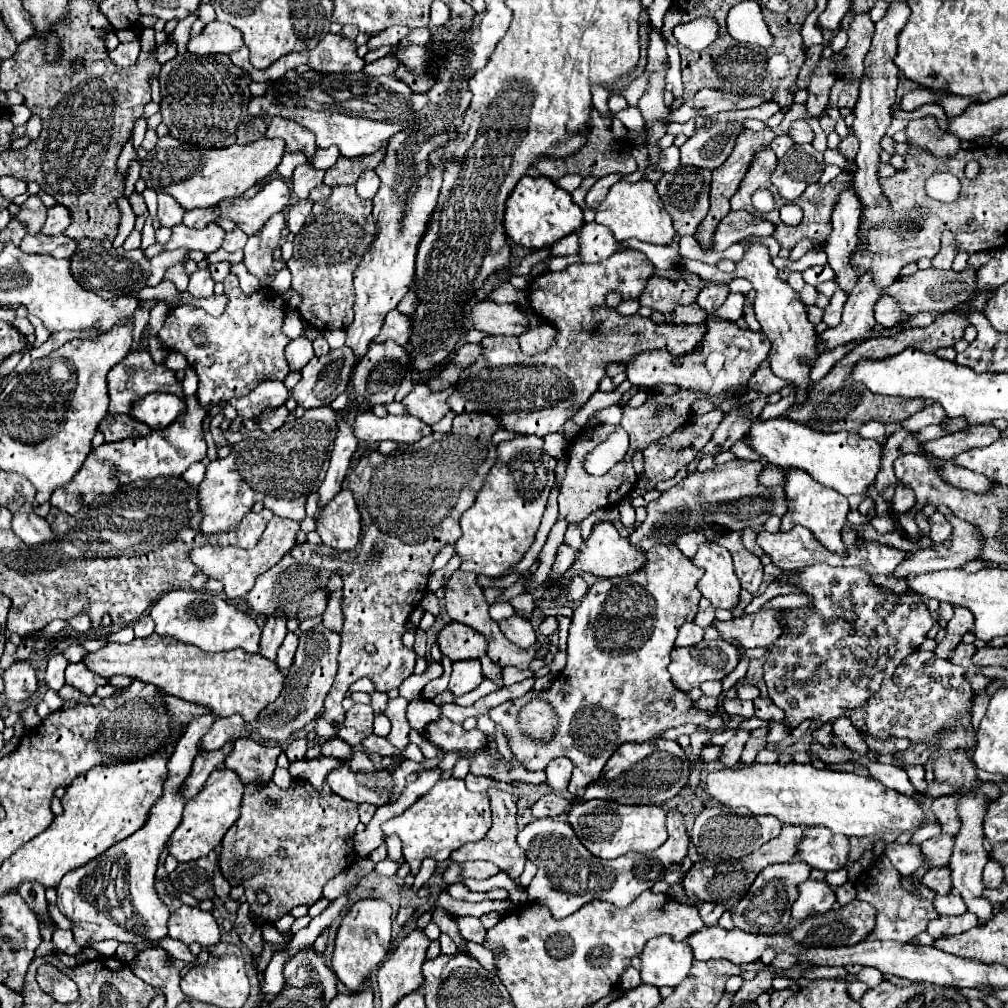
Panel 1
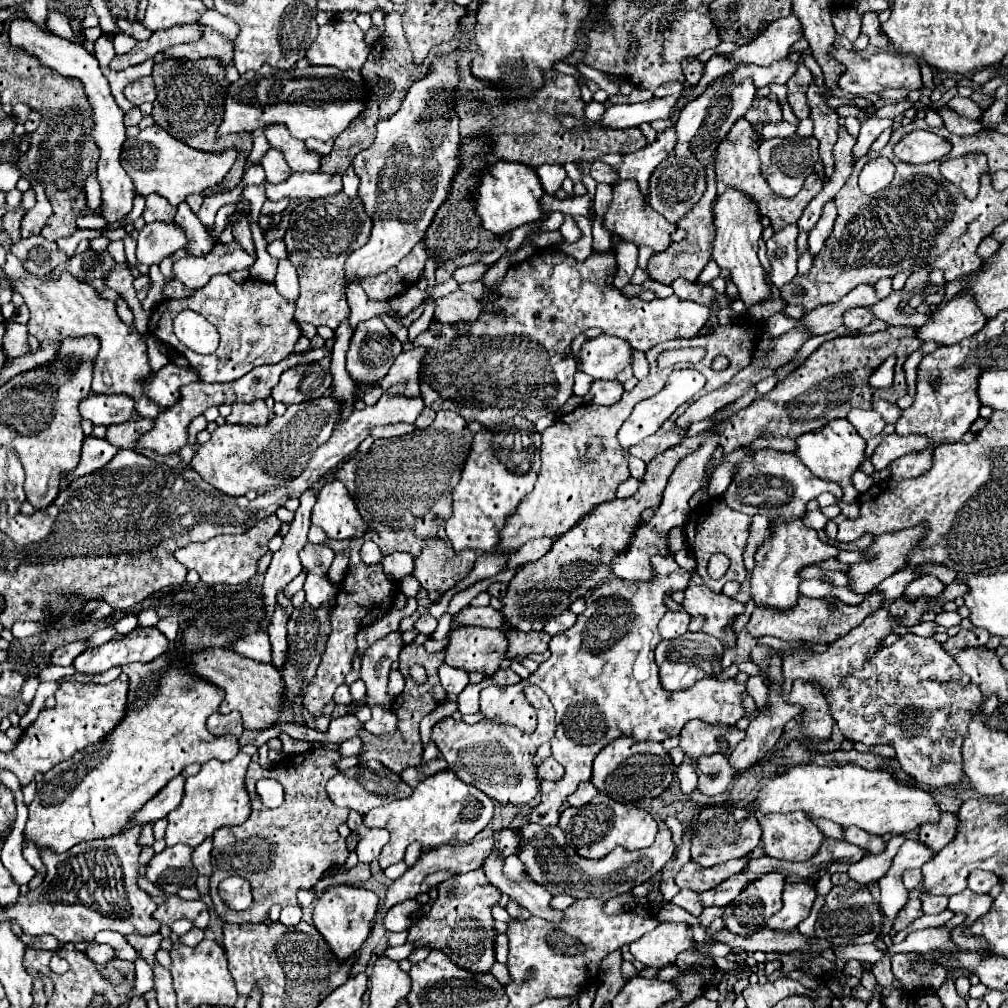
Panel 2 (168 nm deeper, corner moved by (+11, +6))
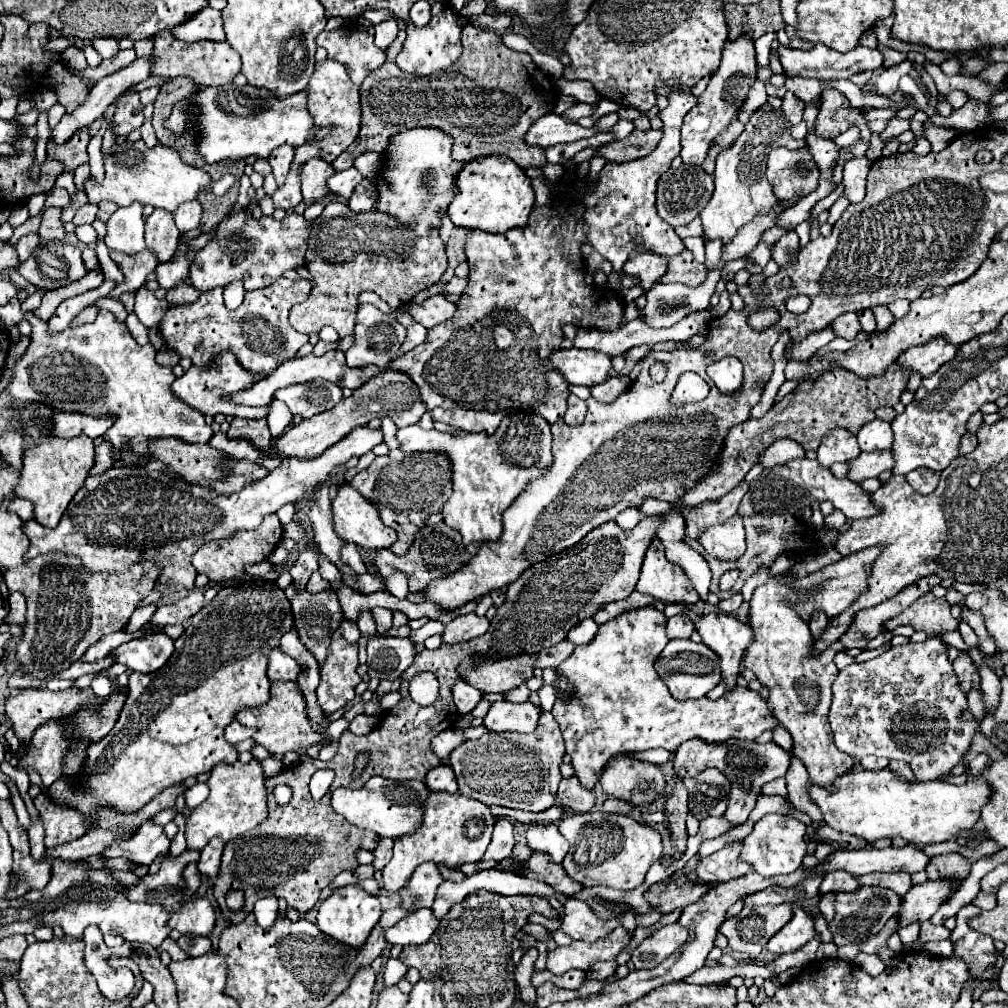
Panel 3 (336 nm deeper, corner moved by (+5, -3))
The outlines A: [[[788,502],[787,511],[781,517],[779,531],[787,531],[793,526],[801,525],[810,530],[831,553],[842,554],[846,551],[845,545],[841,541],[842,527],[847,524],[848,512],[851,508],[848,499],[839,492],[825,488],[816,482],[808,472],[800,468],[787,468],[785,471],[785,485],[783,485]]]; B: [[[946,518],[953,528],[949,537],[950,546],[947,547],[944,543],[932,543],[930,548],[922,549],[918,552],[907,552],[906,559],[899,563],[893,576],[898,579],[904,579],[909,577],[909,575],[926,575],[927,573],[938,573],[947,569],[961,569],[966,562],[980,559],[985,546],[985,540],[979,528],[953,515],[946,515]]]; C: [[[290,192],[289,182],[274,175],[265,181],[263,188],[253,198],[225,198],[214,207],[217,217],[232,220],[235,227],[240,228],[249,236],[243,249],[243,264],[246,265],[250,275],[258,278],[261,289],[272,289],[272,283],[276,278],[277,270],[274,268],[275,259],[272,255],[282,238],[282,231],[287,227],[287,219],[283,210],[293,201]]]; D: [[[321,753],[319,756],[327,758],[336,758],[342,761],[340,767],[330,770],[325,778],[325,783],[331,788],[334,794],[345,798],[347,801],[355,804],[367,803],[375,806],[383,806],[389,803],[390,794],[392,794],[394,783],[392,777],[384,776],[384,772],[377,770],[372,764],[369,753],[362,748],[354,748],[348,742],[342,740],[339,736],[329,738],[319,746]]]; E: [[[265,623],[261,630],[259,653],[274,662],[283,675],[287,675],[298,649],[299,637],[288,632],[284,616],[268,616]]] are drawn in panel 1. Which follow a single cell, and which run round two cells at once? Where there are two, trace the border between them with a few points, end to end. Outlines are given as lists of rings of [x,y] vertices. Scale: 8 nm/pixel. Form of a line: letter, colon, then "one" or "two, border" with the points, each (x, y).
A: one
B: one
C: two, border (282, 211), (274, 213), (256, 233), (249, 236)
D: one
E: two, border (288, 632), (277, 649), (275, 662)

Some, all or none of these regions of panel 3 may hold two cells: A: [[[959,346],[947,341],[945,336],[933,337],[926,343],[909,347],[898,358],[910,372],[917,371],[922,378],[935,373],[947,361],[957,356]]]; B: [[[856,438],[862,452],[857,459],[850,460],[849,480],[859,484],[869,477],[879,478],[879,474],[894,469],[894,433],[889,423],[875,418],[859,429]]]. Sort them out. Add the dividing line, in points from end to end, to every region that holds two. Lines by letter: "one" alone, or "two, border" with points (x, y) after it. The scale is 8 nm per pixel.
A: one
B: two, border (891, 448), (876, 451), (862, 452)

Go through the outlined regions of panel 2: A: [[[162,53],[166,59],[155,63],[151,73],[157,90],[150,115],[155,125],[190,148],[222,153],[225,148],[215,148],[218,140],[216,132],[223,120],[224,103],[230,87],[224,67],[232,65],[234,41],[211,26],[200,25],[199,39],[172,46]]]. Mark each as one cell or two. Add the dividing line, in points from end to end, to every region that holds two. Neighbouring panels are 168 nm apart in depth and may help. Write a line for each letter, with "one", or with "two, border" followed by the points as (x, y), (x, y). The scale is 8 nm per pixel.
A: two, border (166, 59), (195, 60), (212, 57), (224, 66)

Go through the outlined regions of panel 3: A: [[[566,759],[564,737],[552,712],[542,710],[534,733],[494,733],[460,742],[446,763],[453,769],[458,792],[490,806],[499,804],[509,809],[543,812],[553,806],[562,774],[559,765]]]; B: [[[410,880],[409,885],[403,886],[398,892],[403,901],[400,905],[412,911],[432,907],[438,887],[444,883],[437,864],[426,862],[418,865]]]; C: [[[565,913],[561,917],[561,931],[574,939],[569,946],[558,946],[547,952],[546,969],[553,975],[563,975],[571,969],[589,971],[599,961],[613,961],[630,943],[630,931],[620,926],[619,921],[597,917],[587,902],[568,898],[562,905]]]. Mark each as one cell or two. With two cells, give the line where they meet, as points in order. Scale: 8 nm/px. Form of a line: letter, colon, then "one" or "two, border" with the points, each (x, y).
A: one
B: one
C: two, border (620, 926), (613, 928), (604, 936), (592, 941), (574, 940)

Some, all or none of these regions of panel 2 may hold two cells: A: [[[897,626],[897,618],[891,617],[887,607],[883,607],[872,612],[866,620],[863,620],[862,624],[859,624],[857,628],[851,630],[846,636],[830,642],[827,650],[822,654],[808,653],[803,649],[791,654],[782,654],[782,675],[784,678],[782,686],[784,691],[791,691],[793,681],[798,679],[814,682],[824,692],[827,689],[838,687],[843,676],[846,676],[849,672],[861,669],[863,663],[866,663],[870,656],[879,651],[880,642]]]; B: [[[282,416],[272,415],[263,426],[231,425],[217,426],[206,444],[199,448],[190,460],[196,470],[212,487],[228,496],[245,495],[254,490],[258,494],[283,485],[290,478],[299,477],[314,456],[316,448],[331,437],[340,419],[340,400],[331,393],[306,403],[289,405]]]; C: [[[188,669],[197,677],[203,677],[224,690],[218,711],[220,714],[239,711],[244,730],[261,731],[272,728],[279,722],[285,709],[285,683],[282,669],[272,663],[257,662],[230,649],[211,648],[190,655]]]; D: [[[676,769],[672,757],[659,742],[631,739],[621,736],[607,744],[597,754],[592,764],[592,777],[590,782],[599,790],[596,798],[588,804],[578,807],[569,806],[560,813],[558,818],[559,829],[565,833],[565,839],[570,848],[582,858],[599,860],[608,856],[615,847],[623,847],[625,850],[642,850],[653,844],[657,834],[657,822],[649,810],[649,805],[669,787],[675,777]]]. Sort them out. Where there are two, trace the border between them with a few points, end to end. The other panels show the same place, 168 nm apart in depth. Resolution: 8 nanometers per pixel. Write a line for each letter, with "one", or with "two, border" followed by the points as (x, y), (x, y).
A: one
B: one
C: one
D: two, border (599, 793), (601, 792), (619, 802), (629, 802), (648, 810)

